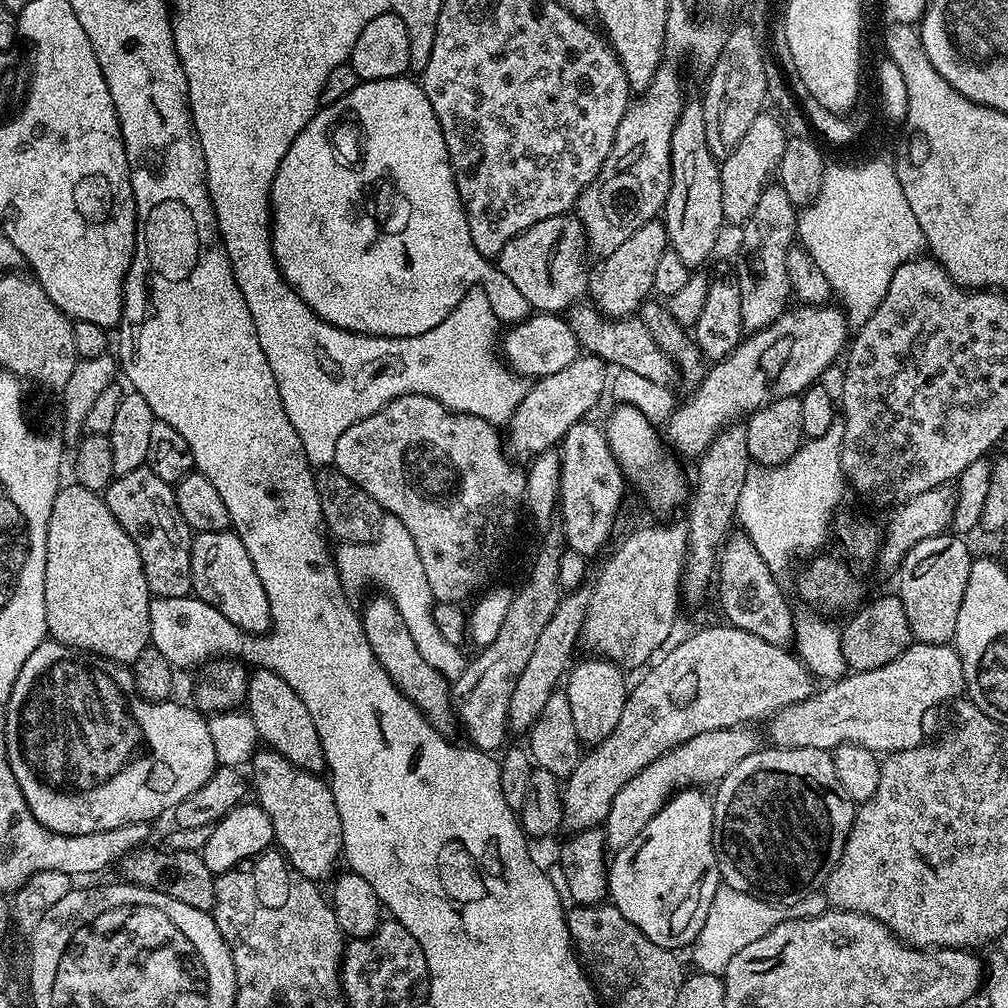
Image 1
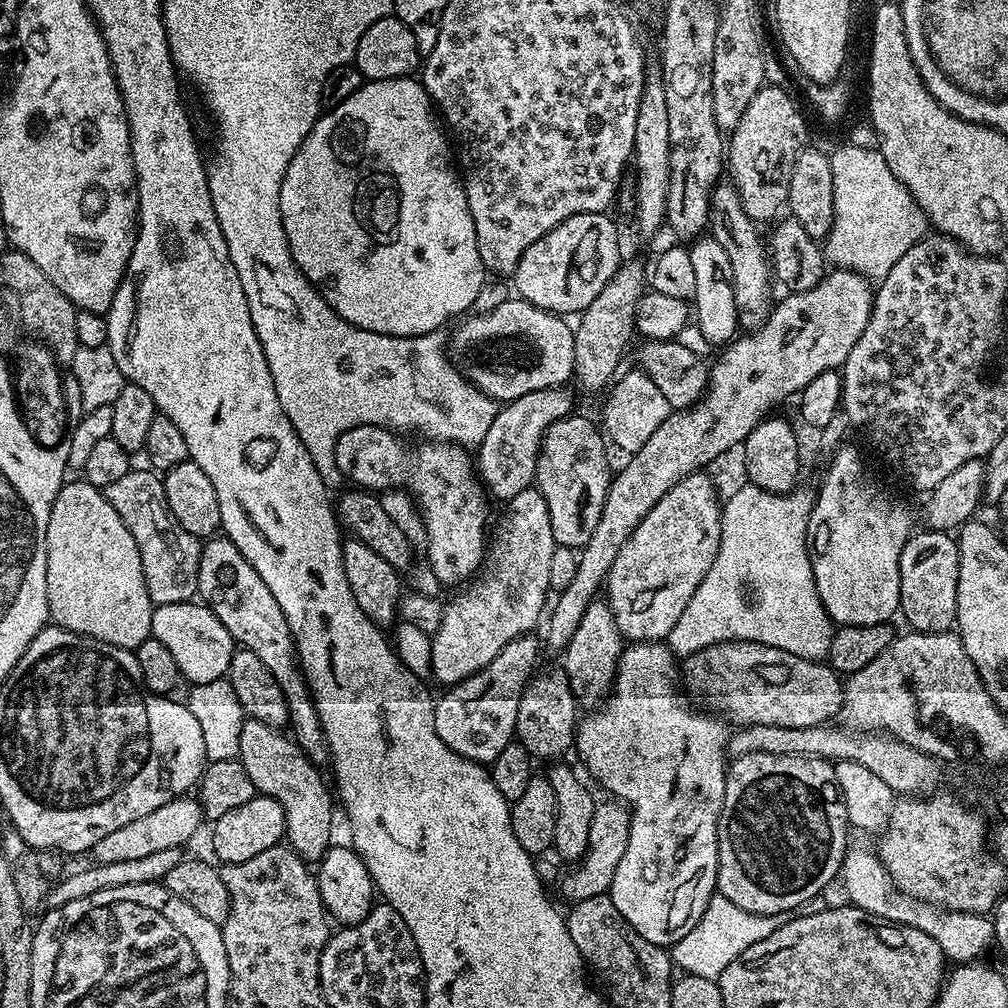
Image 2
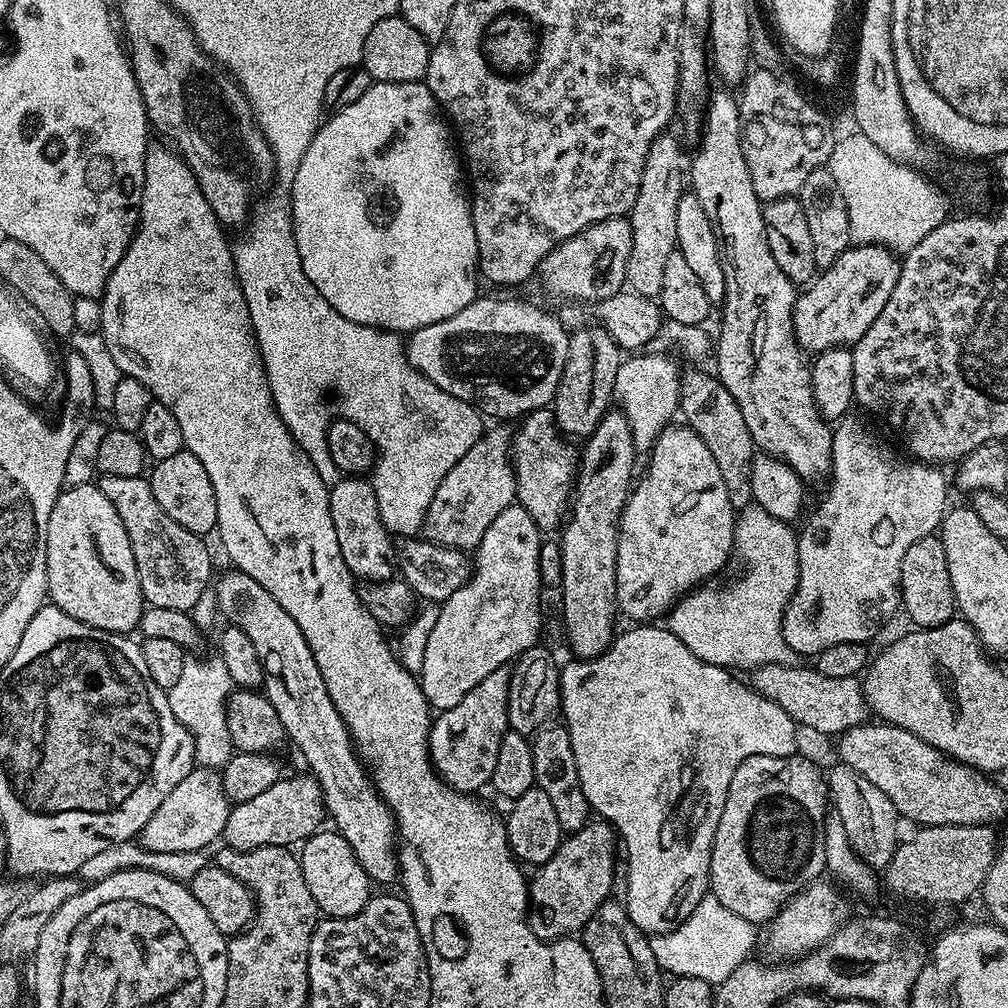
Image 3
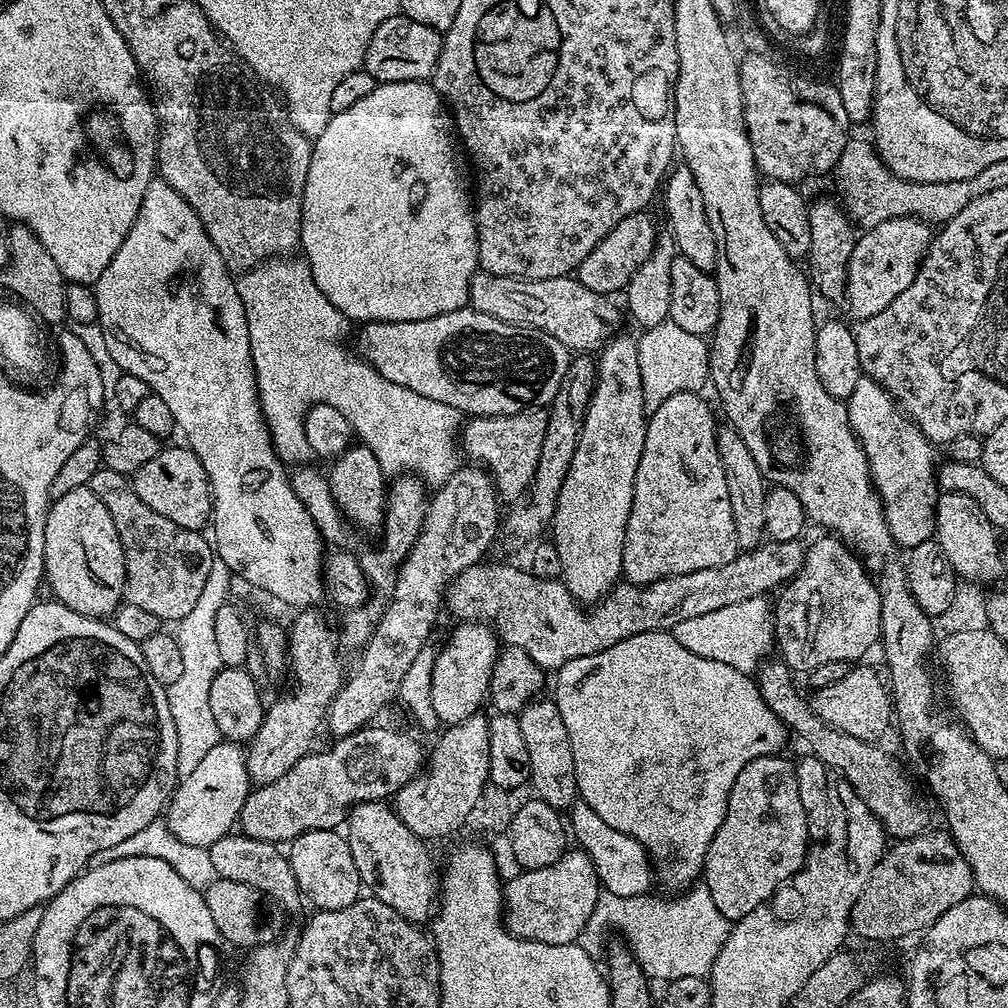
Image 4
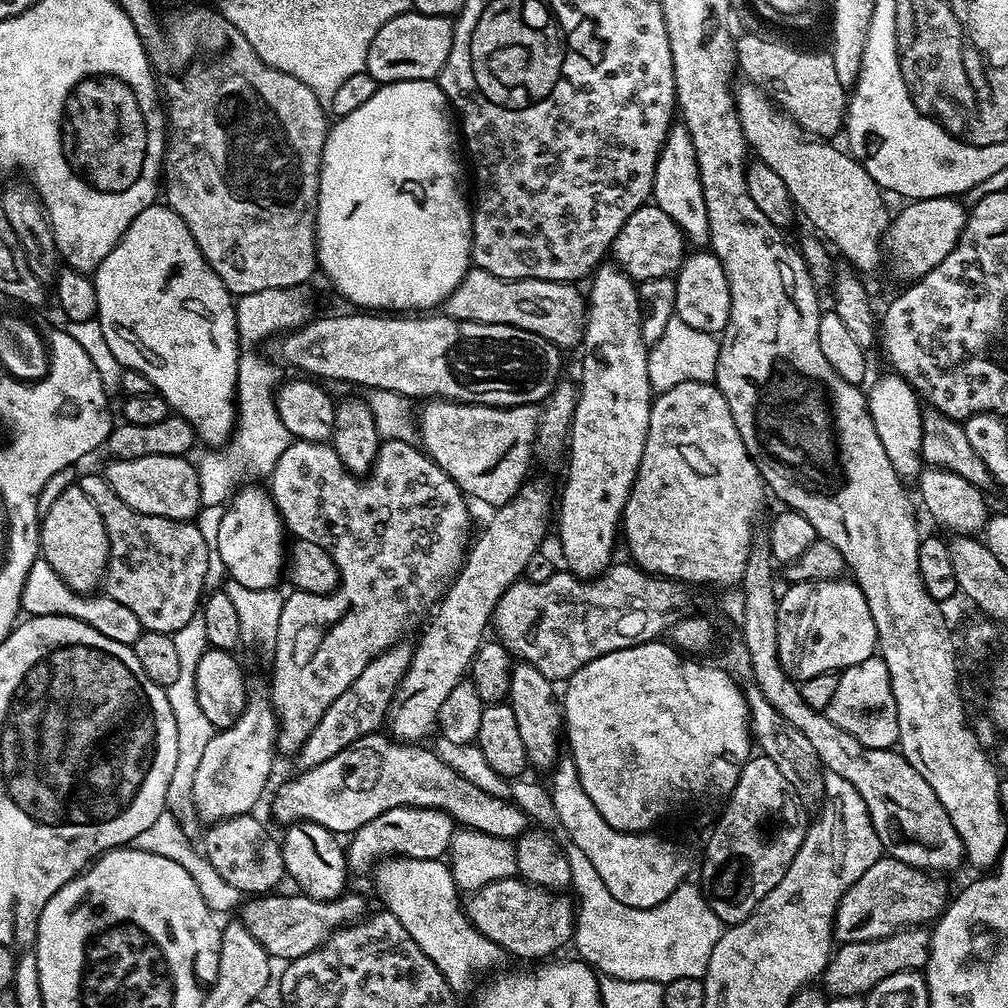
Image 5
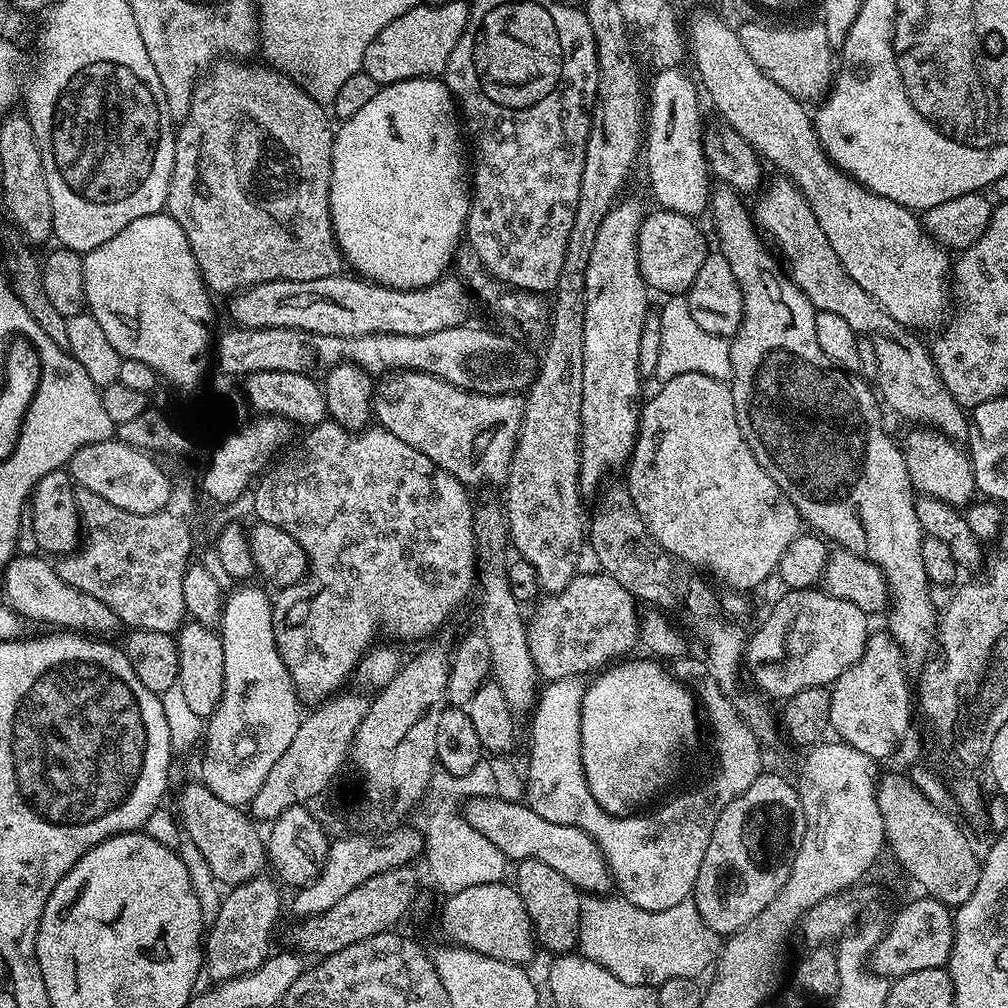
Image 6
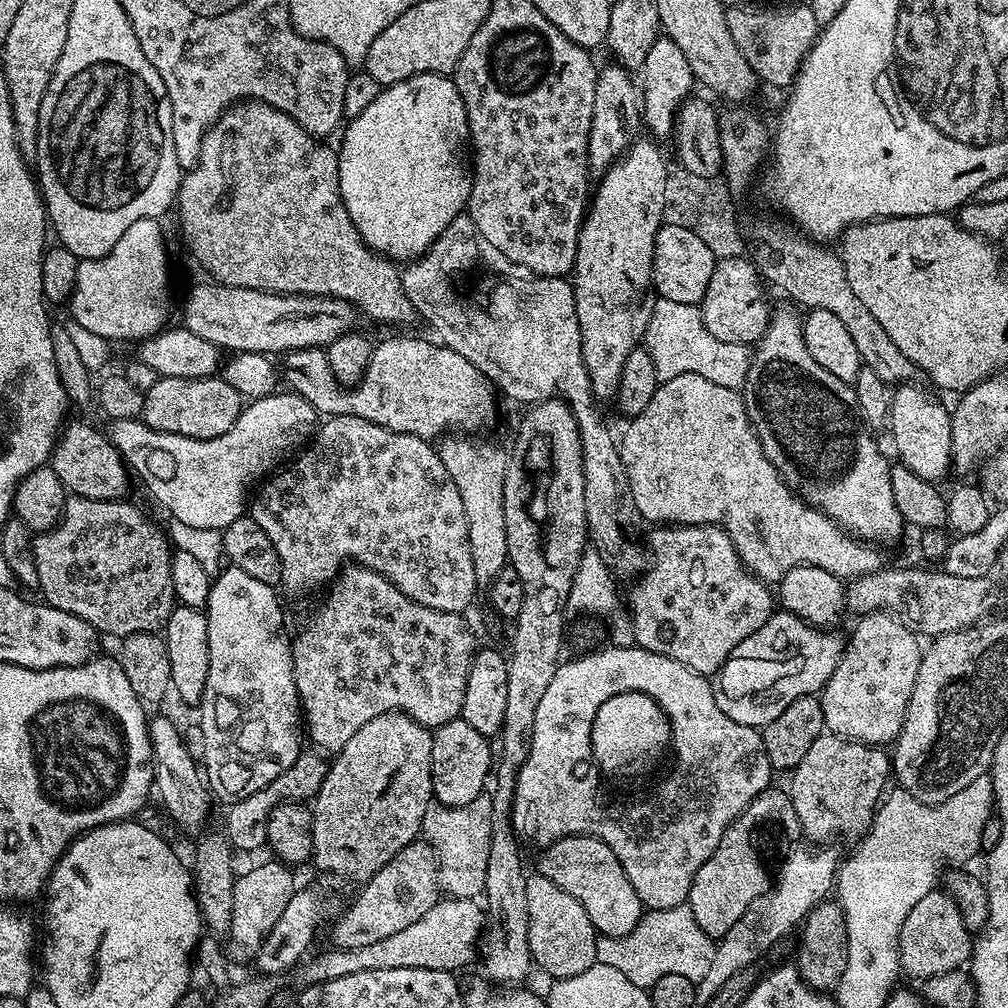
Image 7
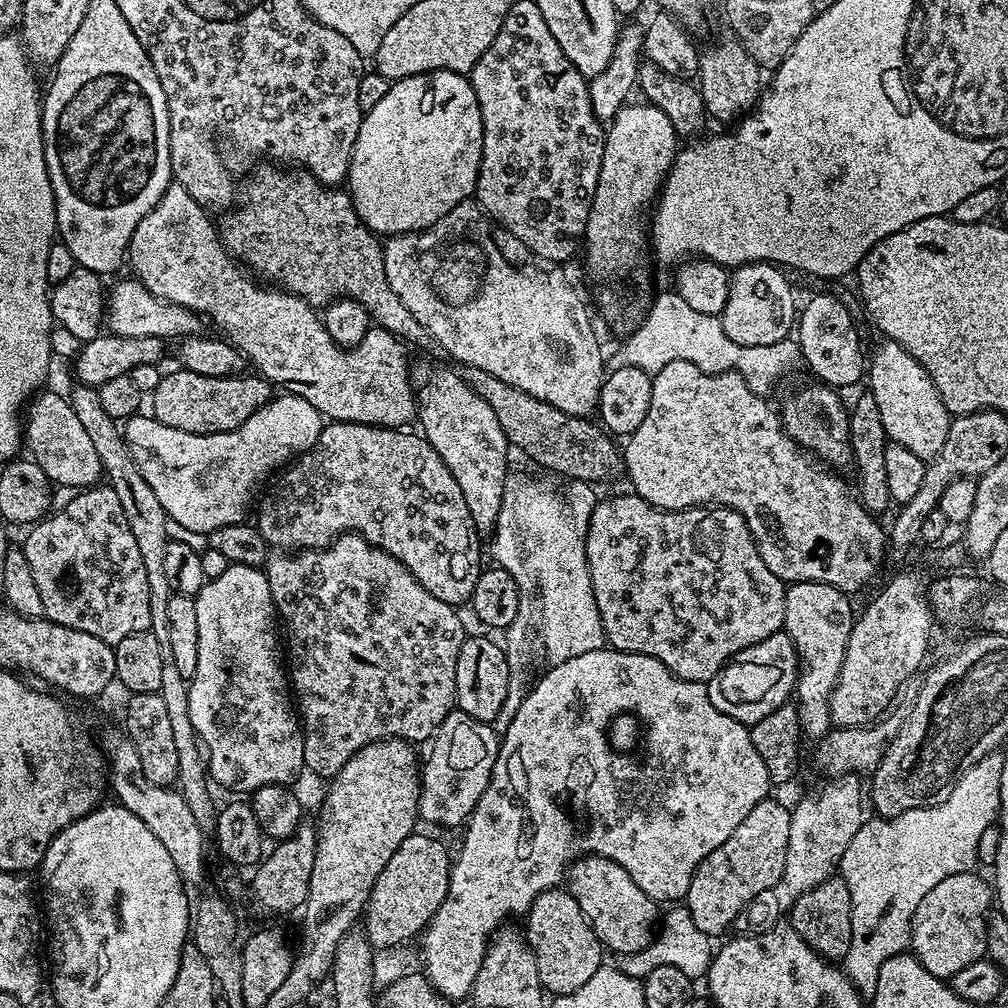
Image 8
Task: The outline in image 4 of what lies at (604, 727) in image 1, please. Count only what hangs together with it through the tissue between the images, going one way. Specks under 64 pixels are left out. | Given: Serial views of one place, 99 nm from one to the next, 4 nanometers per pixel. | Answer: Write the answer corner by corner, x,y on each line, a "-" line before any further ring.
633,337
614,338
598,352
598,386
592,392
591,409
586,414
584,435
578,438
576,460
570,462
566,482
558,494
554,518
550,525
550,543
562,557
562,579
574,599
585,606
595,606
621,583
626,542
626,522
630,518
630,506
634,498
634,486
638,474
640,449
646,442
648,416
644,398
640,395
640,371
638,370
638,346

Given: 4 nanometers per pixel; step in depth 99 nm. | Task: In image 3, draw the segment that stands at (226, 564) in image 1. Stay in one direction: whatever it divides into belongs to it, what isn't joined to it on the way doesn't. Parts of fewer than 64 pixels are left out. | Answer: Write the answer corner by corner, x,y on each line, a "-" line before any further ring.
228,570
224,577
217,579
214,584
219,615
228,619
227,623
233,628
242,630
254,642
254,651
258,654
258,662
262,662
264,671
264,683
262,691
264,697
274,706
278,718
282,721
285,737
294,747
300,751
304,759
307,771
318,782
318,786
324,795
324,806
327,819
332,820
331,827
339,832
346,842
350,842
350,850
362,862
362,870
366,870
368,879
377,885
388,884
397,879
398,876
398,837
396,835
395,817
392,809
386,806
386,802
380,798
380,793
370,783
365,769
362,767
358,754
354,749
351,737
348,735
348,728
342,722
342,716
334,706
330,698
330,690
326,690
326,682
322,678
322,670
314,662
314,654
302,634
298,630
298,622
274,602
270,590
262,590
250,574

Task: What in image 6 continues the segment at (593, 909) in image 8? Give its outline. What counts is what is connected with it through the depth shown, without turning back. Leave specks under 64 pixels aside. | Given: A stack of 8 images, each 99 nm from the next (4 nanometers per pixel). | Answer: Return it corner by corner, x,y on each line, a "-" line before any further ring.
474,797
463,805
462,813
474,830
494,842
508,862
537,860
558,870
575,888
584,894
604,894
613,887
612,873
600,847
582,829
558,822
546,822
546,818
534,814
527,803
515,804
503,798

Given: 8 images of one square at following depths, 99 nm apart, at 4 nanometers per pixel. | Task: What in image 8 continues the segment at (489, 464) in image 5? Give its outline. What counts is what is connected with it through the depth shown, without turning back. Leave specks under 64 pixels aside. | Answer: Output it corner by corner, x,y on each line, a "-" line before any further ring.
169,184
160,201
144,215
144,223
136,227
128,244
126,264
129,269
132,267
131,275
146,286
150,294
171,304
186,306
191,312
208,315
221,328
223,339
237,348
269,384
293,384
295,395
306,398
306,402
329,421
339,422
343,416
349,416
354,424
375,424
397,430
411,425
408,423
411,420
413,423
418,416
418,396
414,391
414,376
412,380
408,373
409,349
405,341
385,328
372,326
358,346
340,348
338,342
330,338
313,305
279,287
261,286
241,267
235,256
229,256
220,241
217,225
208,216
211,215
190,198
190,193
181,184

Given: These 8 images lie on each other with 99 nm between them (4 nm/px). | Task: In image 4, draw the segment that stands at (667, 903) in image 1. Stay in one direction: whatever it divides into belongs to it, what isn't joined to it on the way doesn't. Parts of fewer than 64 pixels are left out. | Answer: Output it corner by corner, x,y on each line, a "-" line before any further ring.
671,631
643,632
634,634
618,646
610,646
610,650
602,650
598,654
590,654
586,658
574,658
574,662
566,662
556,673
556,693
554,699
558,706
558,714
562,714
562,722
566,722
566,734
570,734
570,750
574,750
574,774
579,799
606,826
614,826
622,834
630,834
648,851
656,865
655,875
668,888
684,890
701,879
704,859
710,850
710,842
714,842
714,834
718,834
718,826
722,826
728,795
742,770
751,760
760,756
774,756
781,751
786,729
784,723
766,706
760,688
755,679
747,672
734,670
734,666
726,666
726,662
714,662
710,658
702,658
698,654
690,654
682,642
674,639

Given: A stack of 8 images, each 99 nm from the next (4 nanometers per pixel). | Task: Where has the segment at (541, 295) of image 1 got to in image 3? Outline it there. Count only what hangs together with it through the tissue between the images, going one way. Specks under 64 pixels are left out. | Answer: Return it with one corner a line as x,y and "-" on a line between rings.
615,216
597,224
591,224
577,236
562,242
543,260
538,269
538,280
552,296
561,296
564,302
599,302
616,296
628,279
628,259
632,245
632,222
623,216

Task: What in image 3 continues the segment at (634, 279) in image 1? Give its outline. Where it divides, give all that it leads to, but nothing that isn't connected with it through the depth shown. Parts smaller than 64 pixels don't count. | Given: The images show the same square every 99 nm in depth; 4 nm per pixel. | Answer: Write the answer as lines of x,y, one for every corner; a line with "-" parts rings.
584,327
575,329
569,335
568,358
552,401
556,425
568,438
591,437
592,431
600,427
600,421
605,419
613,399
614,381
622,359
622,350
604,328

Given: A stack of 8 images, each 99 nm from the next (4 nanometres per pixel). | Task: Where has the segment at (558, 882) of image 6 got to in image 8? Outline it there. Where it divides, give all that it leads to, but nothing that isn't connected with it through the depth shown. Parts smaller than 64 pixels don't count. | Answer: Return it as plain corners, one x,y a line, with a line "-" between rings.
563,887
538,894
527,910
527,920
526,939
532,948
534,962
538,962
538,978
545,993
558,997
574,994
578,986
586,986
594,970
602,967
602,945
571,894

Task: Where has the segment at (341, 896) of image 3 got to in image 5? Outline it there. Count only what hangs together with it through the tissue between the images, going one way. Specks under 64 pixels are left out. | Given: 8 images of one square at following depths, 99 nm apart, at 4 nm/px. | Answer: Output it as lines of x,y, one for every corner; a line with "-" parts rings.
301,820
289,824
283,829
282,858
284,859
284,871
287,879
297,884
303,895
315,900
337,900
345,895
350,879
348,871
348,858
343,843
339,844
337,833
326,830
309,820

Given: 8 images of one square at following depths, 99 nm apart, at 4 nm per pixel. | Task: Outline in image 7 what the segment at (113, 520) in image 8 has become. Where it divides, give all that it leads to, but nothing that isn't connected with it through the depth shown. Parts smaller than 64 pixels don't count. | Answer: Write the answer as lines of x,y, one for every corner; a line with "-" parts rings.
69,495
64,502
64,509
60,511
60,520
50,529
49,532
41,532
33,539
32,549
34,550
34,562
38,566
38,589
42,594
43,603
54,606
58,610
66,610
66,614
74,614
90,626
96,628
97,633
115,638
123,638
135,632
159,633
166,626
172,611
178,607
178,601
174,594
174,582
170,578
170,566
172,565
173,549
170,547
169,537
163,531
161,533
134,505
128,504
127,499
123,500
95,500
94,498
82,498
81,496

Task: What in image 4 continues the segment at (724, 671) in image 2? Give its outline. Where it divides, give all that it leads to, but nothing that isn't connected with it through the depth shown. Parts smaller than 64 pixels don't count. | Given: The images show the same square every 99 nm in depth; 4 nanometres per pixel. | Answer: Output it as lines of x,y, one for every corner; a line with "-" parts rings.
853,667
846,674
846,678
842,678
833,684
827,684
825,688
817,691
815,693
816,697
813,695
810,700
812,708
818,714
818,718
822,718
822,722
826,722
832,728
842,730
846,734
854,734
854,738
862,738
873,742
879,741
881,739
879,736
888,727
893,727
894,724
894,705
890,695
890,688
885,677
881,673
880,676
872,668

